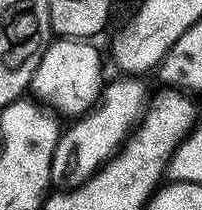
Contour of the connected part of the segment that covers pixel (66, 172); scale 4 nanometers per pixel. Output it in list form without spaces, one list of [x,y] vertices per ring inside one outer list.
[[[117,77],[113,84],[104,88],[103,94],[93,110],[80,116],[70,127],[61,132],[61,140],[53,154],[51,165],[52,186],[57,189],[72,189],[85,183],[95,172],[100,171],[133,134],[147,106],[145,87],[140,78]]]

